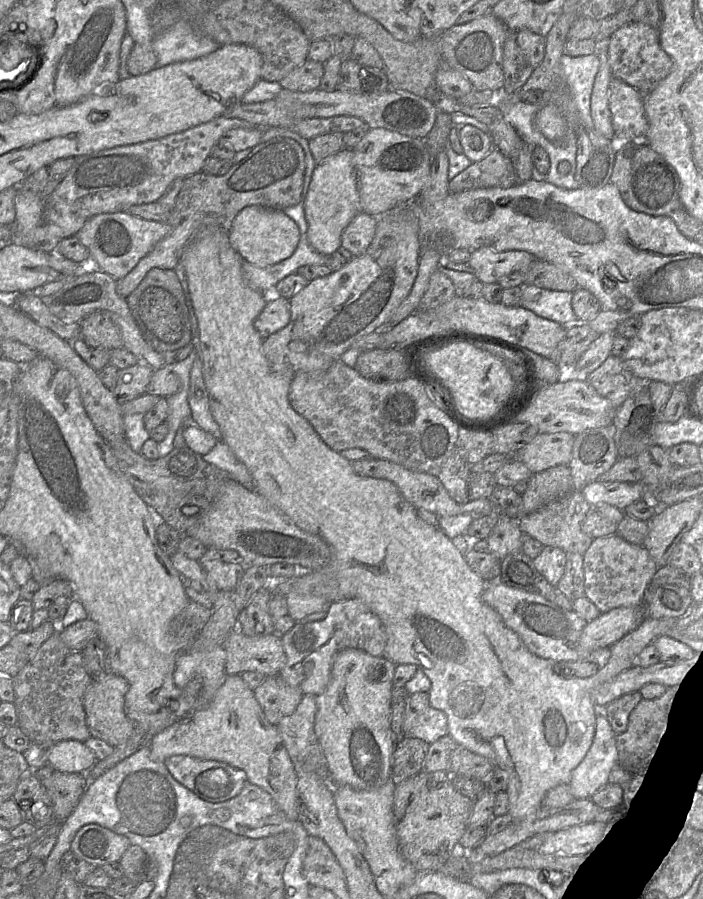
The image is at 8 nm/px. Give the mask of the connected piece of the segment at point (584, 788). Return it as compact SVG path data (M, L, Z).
M596 717L595 735L591 748L582 761L570 772L569 781L560 785L565 785L574 799L589 799L600 788L607 785L609 773L615 767L615 758L615 739L610 724L603 718Z

